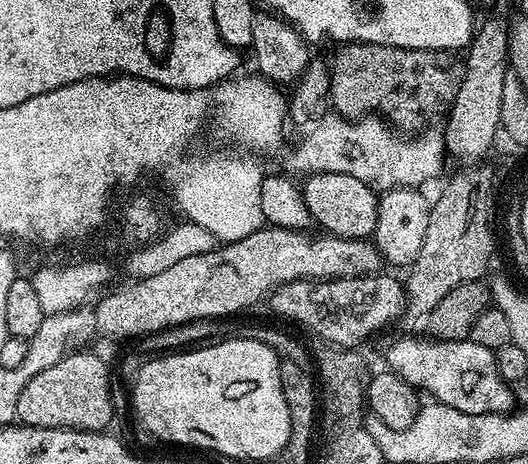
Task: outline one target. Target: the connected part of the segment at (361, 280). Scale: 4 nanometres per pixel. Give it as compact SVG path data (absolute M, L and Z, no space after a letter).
M384 271L377 272L375 275L369 275L366 277L332 277L329 281L291 281L285 285L279 285L278 288L273 289L270 294L270 302L272 301L272 309L280 317L293 317L300 325L305 325L306 328L310 329L313 334L328 339L330 343L340 344L344 348L356 349L360 347L364 340L367 339L371 333L376 333L379 329L384 328L390 324L391 321L400 321L404 316L405 308L408 304L408 295L406 292L406 285L403 280L400 281L396 277L387 277Z

